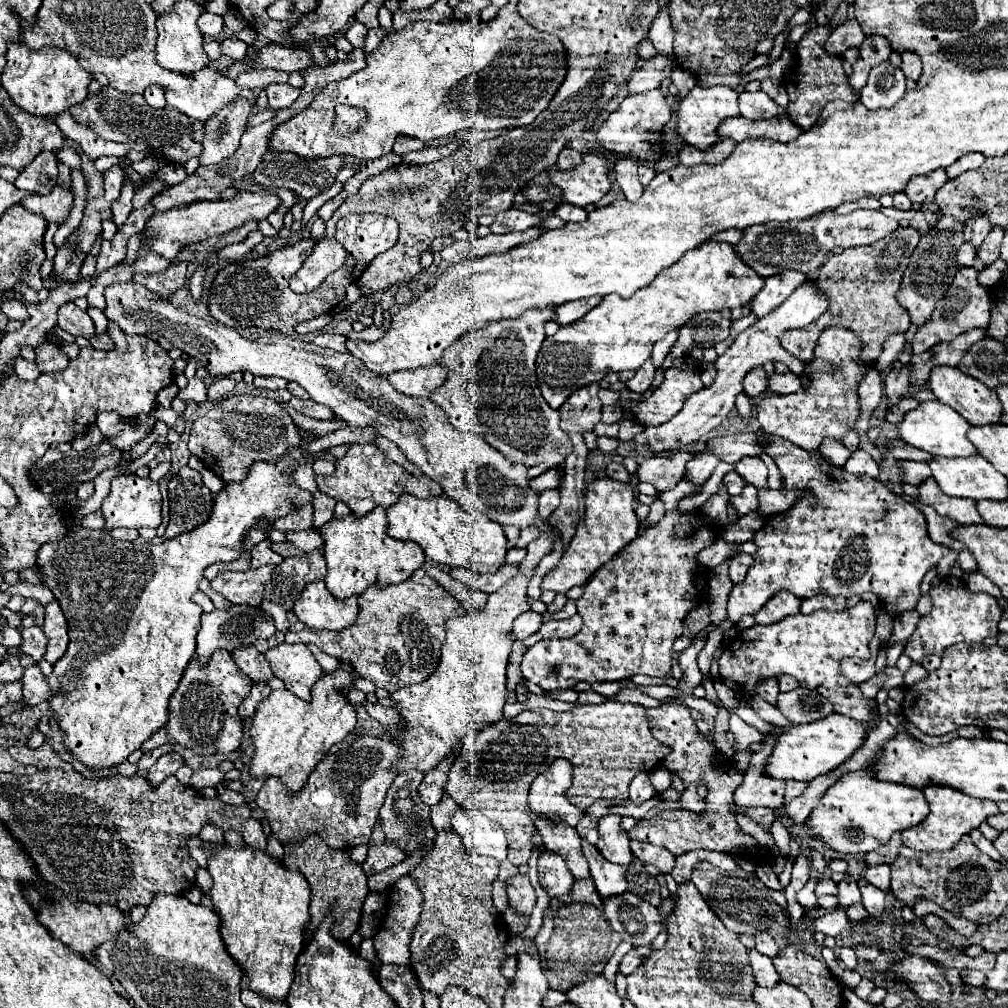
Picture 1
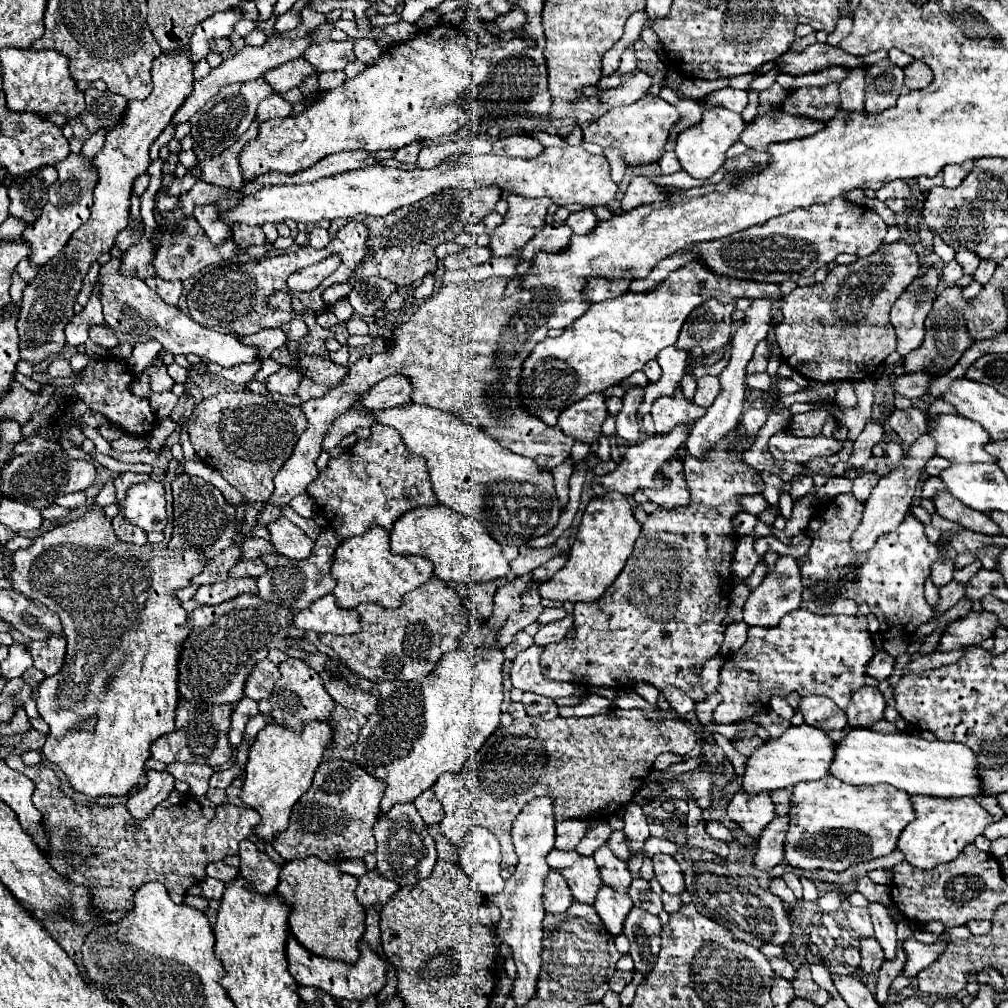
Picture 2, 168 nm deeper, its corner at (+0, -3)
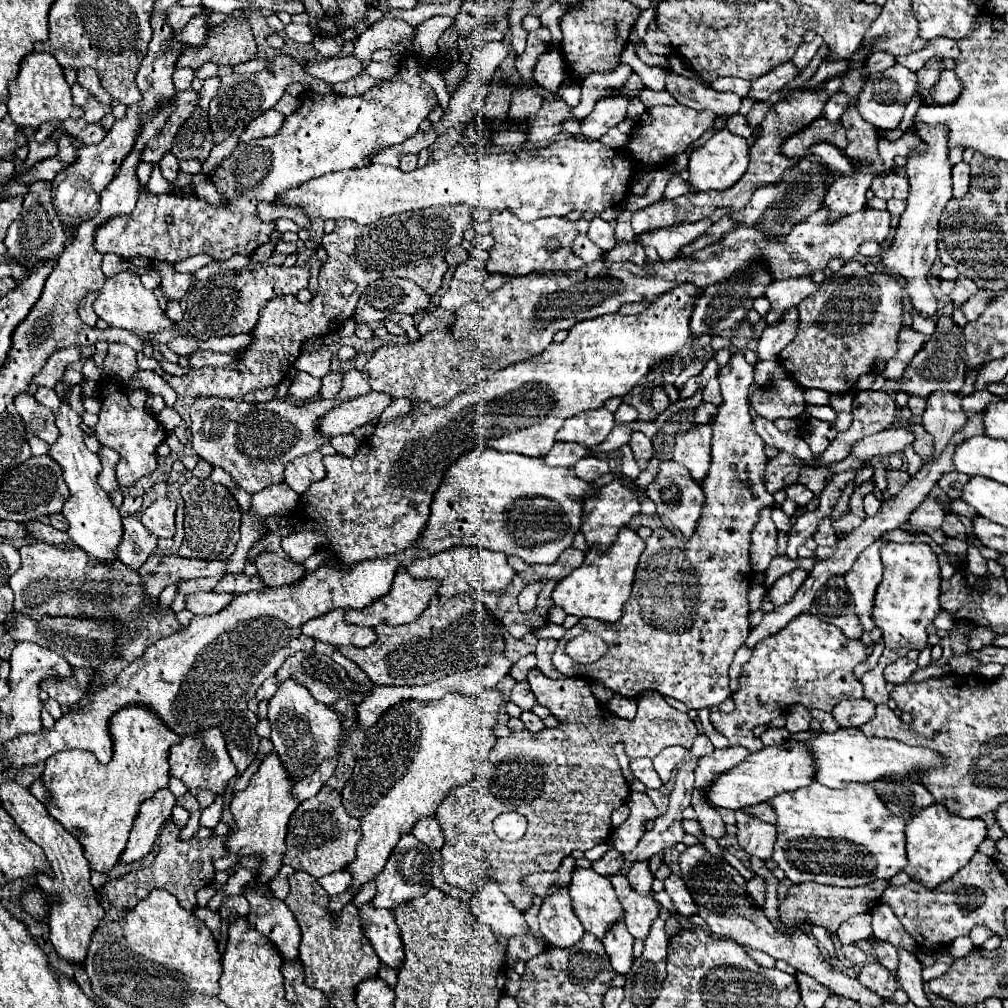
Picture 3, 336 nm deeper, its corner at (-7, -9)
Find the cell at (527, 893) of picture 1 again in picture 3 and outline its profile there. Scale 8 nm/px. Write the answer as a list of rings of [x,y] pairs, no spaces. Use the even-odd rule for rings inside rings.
[[[485,878],[481,890],[471,898],[471,912],[479,922],[487,924],[497,936],[517,936],[527,932],[527,922],[523,914],[511,904],[505,892],[501,892],[499,884],[491,878]]]

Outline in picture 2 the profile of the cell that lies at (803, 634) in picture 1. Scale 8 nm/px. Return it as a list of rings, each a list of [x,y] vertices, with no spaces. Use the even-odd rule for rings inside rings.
[[[798,608],[786,614],[778,626],[750,628],[746,644],[724,662],[718,686],[724,700],[714,710],[712,722],[734,724],[752,718],[756,710],[750,708],[764,708],[772,696],[784,698],[790,692],[822,694],[846,710],[850,694],[864,686],[864,666],[874,654],[867,625],[867,618],[861,615],[816,616]]]

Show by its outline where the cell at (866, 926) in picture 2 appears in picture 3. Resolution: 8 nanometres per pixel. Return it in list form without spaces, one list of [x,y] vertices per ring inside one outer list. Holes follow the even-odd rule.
[[[871,936],[871,946],[873,946],[873,952],[877,956],[877,962],[881,962],[885,968],[895,972],[895,968],[897,968],[897,950],[895,950],[895,946],[887,944],[885,940],[875,940],[875,936]]]

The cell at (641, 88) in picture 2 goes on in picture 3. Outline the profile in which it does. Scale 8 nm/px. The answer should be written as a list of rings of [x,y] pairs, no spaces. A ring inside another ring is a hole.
[[[627,96],[601,98],[595,104],[595,110],[581,122],[581,132],[589,138],[603,136],[609,128],[617,126],[625,118],[629,104],[631,100],[627,100]]]

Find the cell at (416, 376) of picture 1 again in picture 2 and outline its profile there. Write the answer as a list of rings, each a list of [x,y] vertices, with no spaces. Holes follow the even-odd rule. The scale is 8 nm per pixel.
[[[390,376],[380,380],[376,386],[372,386],[364,396],[362,396],[362,406],[366,410],[386,410],[400,406],[404,402],[410,402],[410,382],[408,378],[400,376]]]

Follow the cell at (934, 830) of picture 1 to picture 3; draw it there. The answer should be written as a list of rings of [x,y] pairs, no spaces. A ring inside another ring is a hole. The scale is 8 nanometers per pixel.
[[[933,802],[927,808],[921,808],[917,816],[907,822],[907,866],[905,872],[911,880],[921,882],[927,888],[949,880],[959,868],[969,864],[971,856],[977,852],[977,846],[987,838],[987,824],[981,818],[961,818],[951,816],[947,808],[939,802]]]

